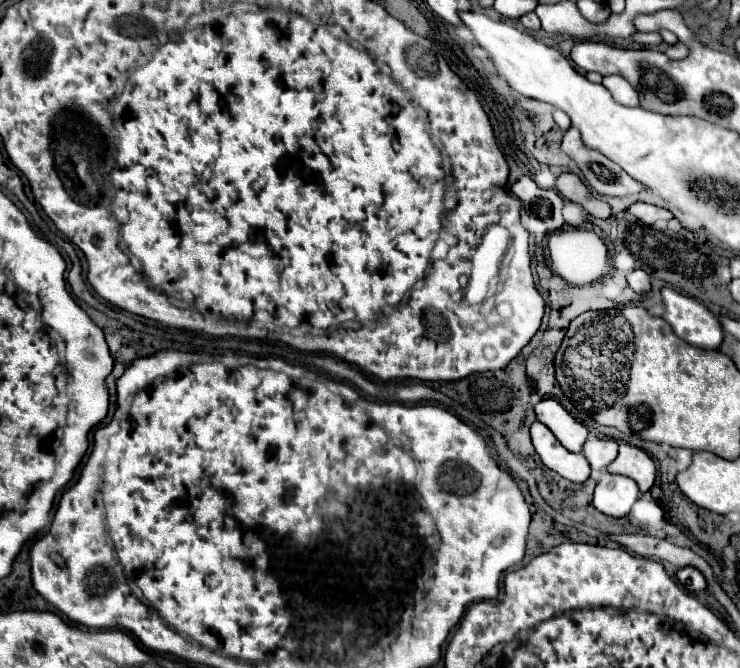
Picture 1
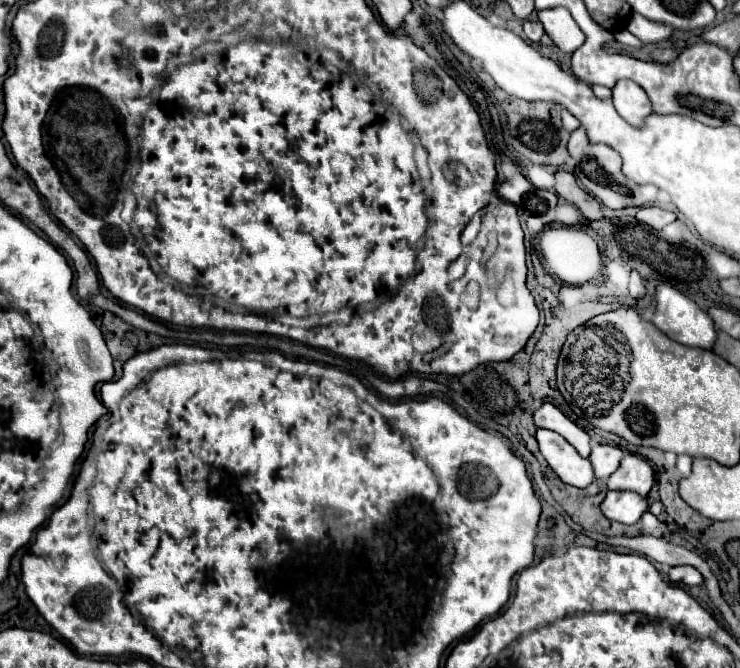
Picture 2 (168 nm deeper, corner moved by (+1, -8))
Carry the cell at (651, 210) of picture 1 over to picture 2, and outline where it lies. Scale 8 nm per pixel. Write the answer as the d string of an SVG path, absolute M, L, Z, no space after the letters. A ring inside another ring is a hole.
M648 206L648 208L640 208L638 214L636 214L636 218L642 224L652 226L654 230L662 230L666 224L670 224L670 222L676 220L676 214L668 212L668 210L662 210L658 206Z

